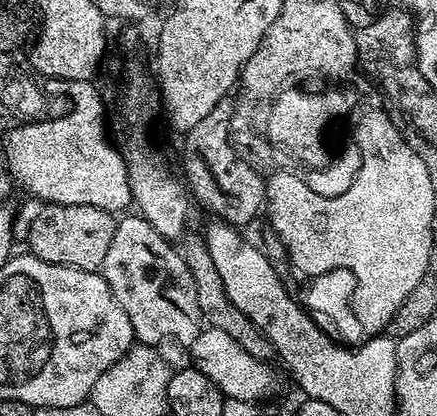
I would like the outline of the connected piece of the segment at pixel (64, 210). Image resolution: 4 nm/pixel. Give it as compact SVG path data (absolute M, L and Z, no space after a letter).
M48 203L39 208L30 223L29 254L45 263L68 265L81 271L98 271L104 253L108 253L108 245L112 245L115 216L92 205Z

